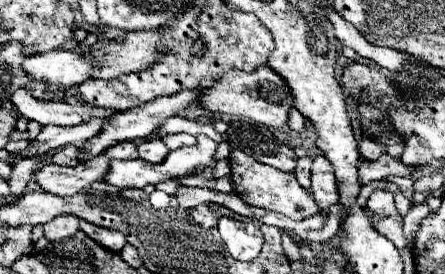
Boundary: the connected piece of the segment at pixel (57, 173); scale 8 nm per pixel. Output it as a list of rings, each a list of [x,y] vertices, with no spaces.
[[[96,156],[94,160],[78,166],[58,166],[52,162],[46,162],[42,168],[34,172],[34,182],[50,194],[56,196],[74,196],[82,188],[86,188],[92,182],[100,182],[102,176],[106,176],[106,162],[108,156]]]

